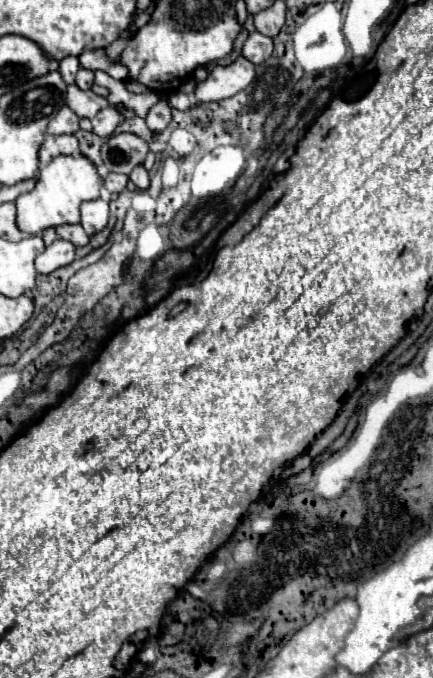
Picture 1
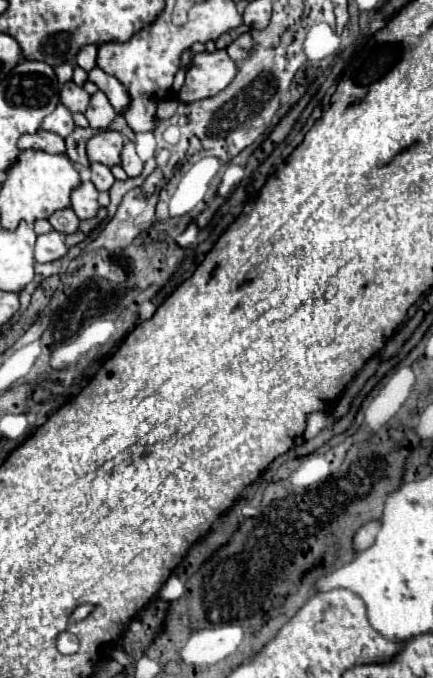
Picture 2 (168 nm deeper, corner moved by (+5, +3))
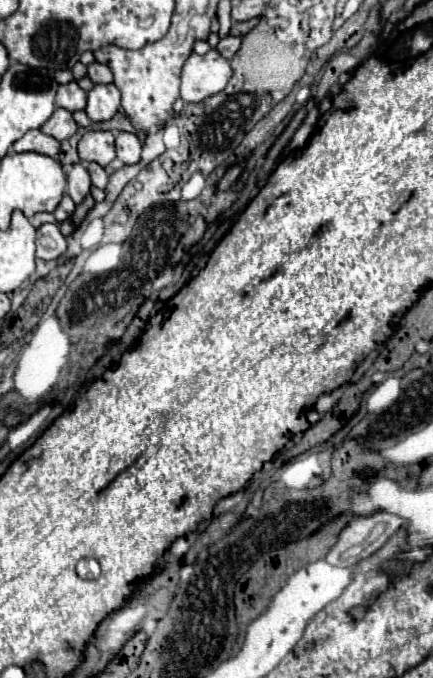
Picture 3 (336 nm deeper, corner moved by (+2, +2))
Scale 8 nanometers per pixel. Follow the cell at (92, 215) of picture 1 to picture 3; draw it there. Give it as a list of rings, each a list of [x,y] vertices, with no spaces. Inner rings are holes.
[[[76,164],[70,174],[68,174],[68,188],[66,194],[70,194],[70,198],[74,200],[74,204],[82,204],[82,200],[90,194],[92,182],[90,182],[90,174],[82,164]]]

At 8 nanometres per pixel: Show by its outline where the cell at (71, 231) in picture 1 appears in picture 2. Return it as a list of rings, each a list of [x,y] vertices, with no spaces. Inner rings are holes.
[[[67,207],[67,209],[55,211],[55,213],[49,217],[49,223],[53,225],[55,231],[67,235],[67,233],[75,233],[75,231],[77,231],[79,217],[75,217],[75,211],[73,211],[71,207]]]

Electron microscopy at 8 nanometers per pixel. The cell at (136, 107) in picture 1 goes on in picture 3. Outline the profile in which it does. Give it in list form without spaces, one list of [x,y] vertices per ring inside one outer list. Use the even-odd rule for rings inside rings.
[[[94,62],[88,66],[88,76],[94,84],[110,84],[112,82],[112,72],[108,66],[100,64],[100,62]]]

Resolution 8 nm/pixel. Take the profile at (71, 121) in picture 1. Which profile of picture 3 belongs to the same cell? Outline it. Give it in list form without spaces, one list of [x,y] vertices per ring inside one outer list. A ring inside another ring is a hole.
[[[56,108],[54,114],[48,118],[48,122],[40,130],[48,136],[54,136],[56,140],[66,140],[66,138],[72,138],[76,134],[78,124],[74,122],[74,118],[68,110]]]

